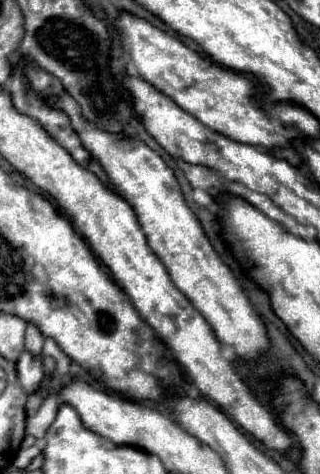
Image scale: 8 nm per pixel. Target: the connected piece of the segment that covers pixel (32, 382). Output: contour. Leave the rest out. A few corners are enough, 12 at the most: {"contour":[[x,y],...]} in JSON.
{"contour":[[22,353],[16,363],[20,385],[34,393],[44,377],[42,359]]}

